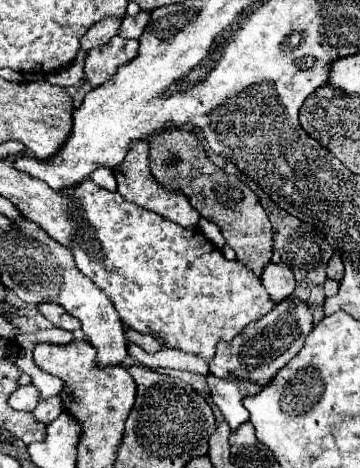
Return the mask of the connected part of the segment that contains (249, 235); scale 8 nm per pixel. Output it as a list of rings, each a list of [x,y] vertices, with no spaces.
[[[180,128],[162,130],[150,136],[148,142],[150,142],[150,160],[154,178],[170,190],[172,188],[182,190],[182,194],[188,196],[190,204],[202,218],[222,228],[226,244],[236,252],[236,260],[248,266],[260,278],[264,266],[272,260],[274,248],[272,248],[272,226],[256,194],[242,180],[214,166],[206,158],[204,146],[196,140],[192,132]]]

